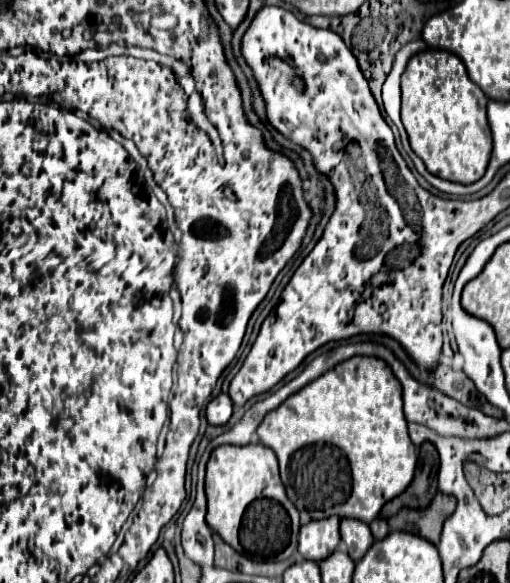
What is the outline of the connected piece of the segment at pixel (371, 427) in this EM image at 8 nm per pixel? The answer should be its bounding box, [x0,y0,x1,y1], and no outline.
[258,357,416,523]

